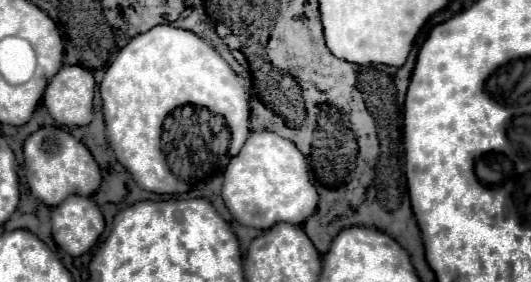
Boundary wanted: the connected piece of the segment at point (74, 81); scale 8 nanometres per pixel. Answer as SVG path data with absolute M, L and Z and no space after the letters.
M65 64L47 84L43 104L63 126L87 126L93 118L95 80L81 66Z

